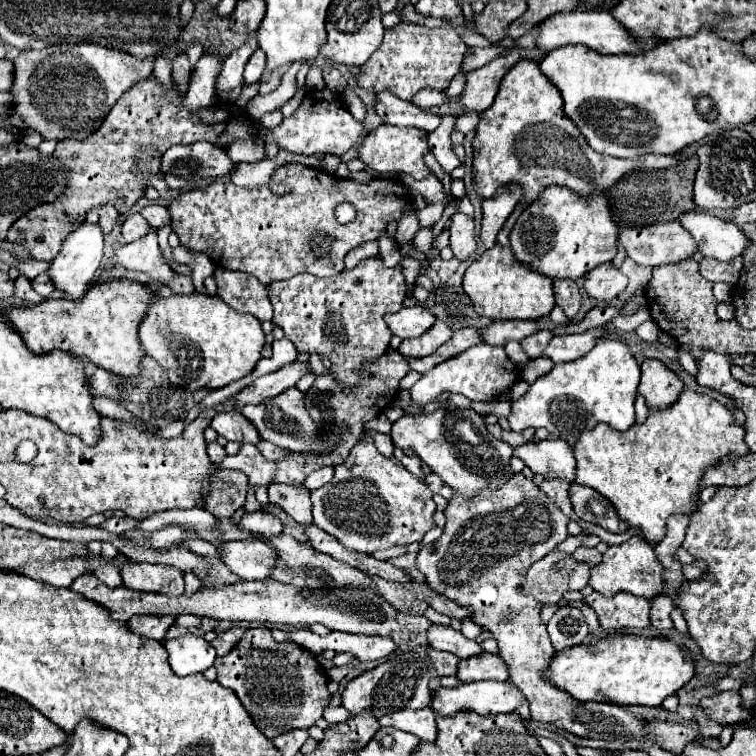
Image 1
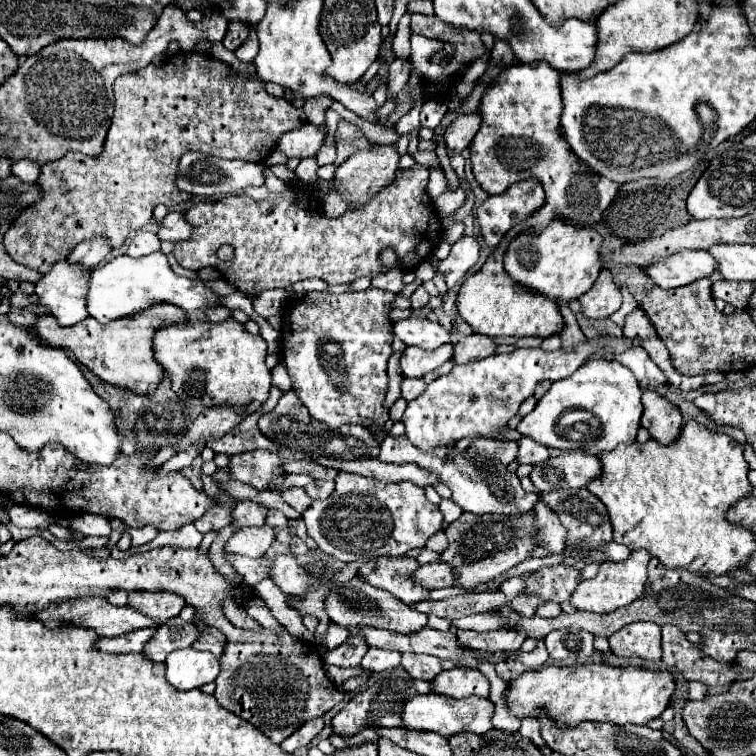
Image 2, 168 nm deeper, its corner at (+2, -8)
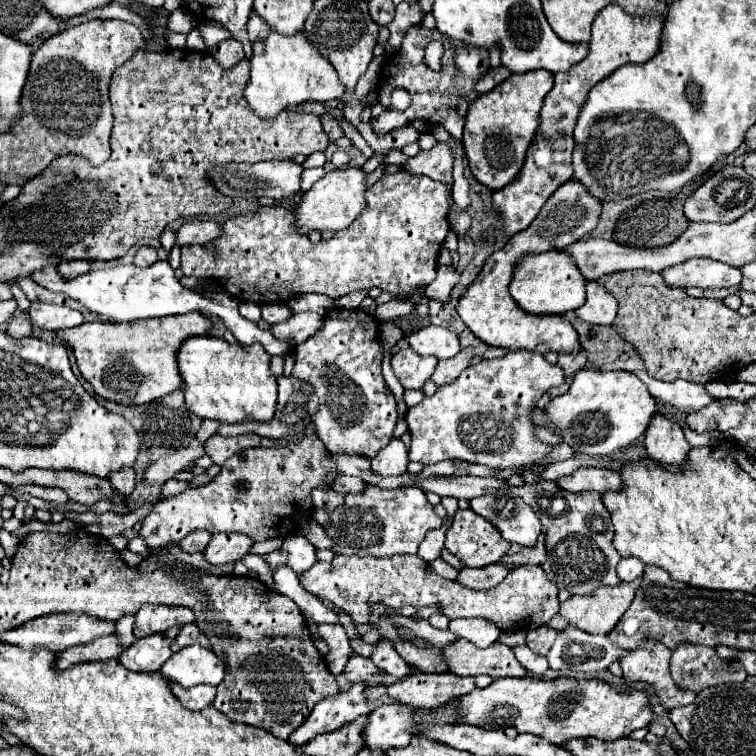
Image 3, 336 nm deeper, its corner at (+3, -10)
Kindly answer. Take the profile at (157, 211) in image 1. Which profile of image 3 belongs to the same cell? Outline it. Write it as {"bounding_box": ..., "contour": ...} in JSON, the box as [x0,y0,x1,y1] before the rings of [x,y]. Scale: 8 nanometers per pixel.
{"bounding_box":[176,221,222,245],"contour":[[[188,221],[180,227],[176,235],[176,243],[192,245],[192,243],[210,243],[222,235],[222,225],[216,221]]]}

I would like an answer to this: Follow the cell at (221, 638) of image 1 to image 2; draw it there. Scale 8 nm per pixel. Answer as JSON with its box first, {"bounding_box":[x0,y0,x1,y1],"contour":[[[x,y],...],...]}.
{"bounding_box":[193,627,225,659],"contour":[[[209,627],[205,633],[199,635],[199,639],[193,643],[193,647],[203,649],[203,651],[211,651],[219,659],[225,649],[225,635],[219,629]]]}

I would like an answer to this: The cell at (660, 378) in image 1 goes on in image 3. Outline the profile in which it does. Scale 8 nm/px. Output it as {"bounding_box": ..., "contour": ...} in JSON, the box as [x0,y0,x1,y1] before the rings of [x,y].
{"bounding_box":[644,415,690,465],"contour":[[[660,415],[652,417],[646,429],[644,445],[646,445],[648,457],[660,463],[674,463],[674,465],[684,463],[690,451],[690,445],[682,433],[682,427]]]}

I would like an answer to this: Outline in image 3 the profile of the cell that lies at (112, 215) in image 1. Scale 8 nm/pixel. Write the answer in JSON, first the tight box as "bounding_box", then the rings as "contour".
{"bounding_box":[58,261,90,279],"contour":[[[64,261],[58,265],[58,269],[64,279],[74,279],[76,275],[84,275],[90,271],[90,261]]]}

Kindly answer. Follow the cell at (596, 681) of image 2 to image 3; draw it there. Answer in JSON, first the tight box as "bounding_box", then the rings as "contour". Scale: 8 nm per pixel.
{"bounding_box":[448,679,652,745],"contour":[[[496,679],[484,689],[476,689],[464,699],[456,699],[448,703],[448,707],[456,707],[460,711],[460,721],[466,725],[476,725],[482,729],[506,729],[514,727],[518,733],[540,735],[556,745],[568,743],[570,739],[602,739],[614,741],[620,737],[628,737],[632,731],[648,727],[652,719],[652,707],[648,705],[648,697],[640,691],[634,693],[618,693],[604,681],[598,679]]]}

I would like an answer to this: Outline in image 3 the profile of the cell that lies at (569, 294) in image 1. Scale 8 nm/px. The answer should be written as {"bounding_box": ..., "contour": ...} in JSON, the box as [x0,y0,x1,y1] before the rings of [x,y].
{"bounding_box":[558,351,586,377],"contour":[[[578,351],[578,353],[560,353],[558,355],[558,367],[564,371],[564,377],[572,377],[576,371],[586,367],[586,351]]]}

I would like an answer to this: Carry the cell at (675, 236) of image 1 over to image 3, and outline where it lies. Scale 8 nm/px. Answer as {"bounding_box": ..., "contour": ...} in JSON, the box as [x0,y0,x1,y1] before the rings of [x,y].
{"bounding_box":[662,259,740,289],"contour":[[[688,259],[676,267],[662,271],[668,287],[700,287],[700,289],[732,289],[740,285],[740,269],[712,261],[712,259]]]}

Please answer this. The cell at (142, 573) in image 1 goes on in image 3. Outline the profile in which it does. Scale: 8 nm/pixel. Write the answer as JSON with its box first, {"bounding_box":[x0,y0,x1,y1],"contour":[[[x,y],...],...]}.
{"bounding_box":[134,605,194,637],"contour":[[[146,605],[140,607],[140,611],[134,615],[134,635],[136,637],[148,637],[154,633],[164,633],[166,629],[178,625],[194,623],[194,615],[190,609],[184,607],[164,607],[164,605]]]}

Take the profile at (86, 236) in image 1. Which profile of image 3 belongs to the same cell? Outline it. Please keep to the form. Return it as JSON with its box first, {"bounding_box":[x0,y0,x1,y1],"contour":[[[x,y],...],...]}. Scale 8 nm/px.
{"bounding_box":[30,303,84,331],"contour":[[[32,303],[30,307],[30,319],[36,327],[44,331],[62,331],[84,323],[84,317],[80,311],[74,311],[70,307],[58,307],[48,303]]]}

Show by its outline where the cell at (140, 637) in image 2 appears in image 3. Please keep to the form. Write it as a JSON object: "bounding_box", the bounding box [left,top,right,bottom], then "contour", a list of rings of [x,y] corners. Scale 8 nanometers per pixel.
{"bounding_box":[54,635,124,671],"contour":[[[108,635],[104,639],[96,639],[96,643],[86,643],[84,647],[68,647],[54,659],[54,669],[64,671],[76,663],[92,663],[92,661],[106,661],[116,659],[124,647],[120,647],[118,635]]]}

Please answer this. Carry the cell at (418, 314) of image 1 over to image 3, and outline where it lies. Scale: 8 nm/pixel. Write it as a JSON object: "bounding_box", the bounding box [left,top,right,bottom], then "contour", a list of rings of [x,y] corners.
{"bounding_box":[408,325,460,359],"contour":[[[436,325],[410,333],[408,343],[418,355],[432,355],[436,359],[452,359],[460,353],[458,337],[452,331]]]}

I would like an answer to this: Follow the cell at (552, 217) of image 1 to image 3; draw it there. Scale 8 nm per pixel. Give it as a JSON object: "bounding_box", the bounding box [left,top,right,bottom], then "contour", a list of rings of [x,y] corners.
{"bounding_box":[510,251,584,315],"contour":[[[548,251],[540,255],[528,255],[518,263],[510,283],[510,295],[520,309],[530,315],[564,315],[584,305],[584,285],[584,277],[564,251]]]}

